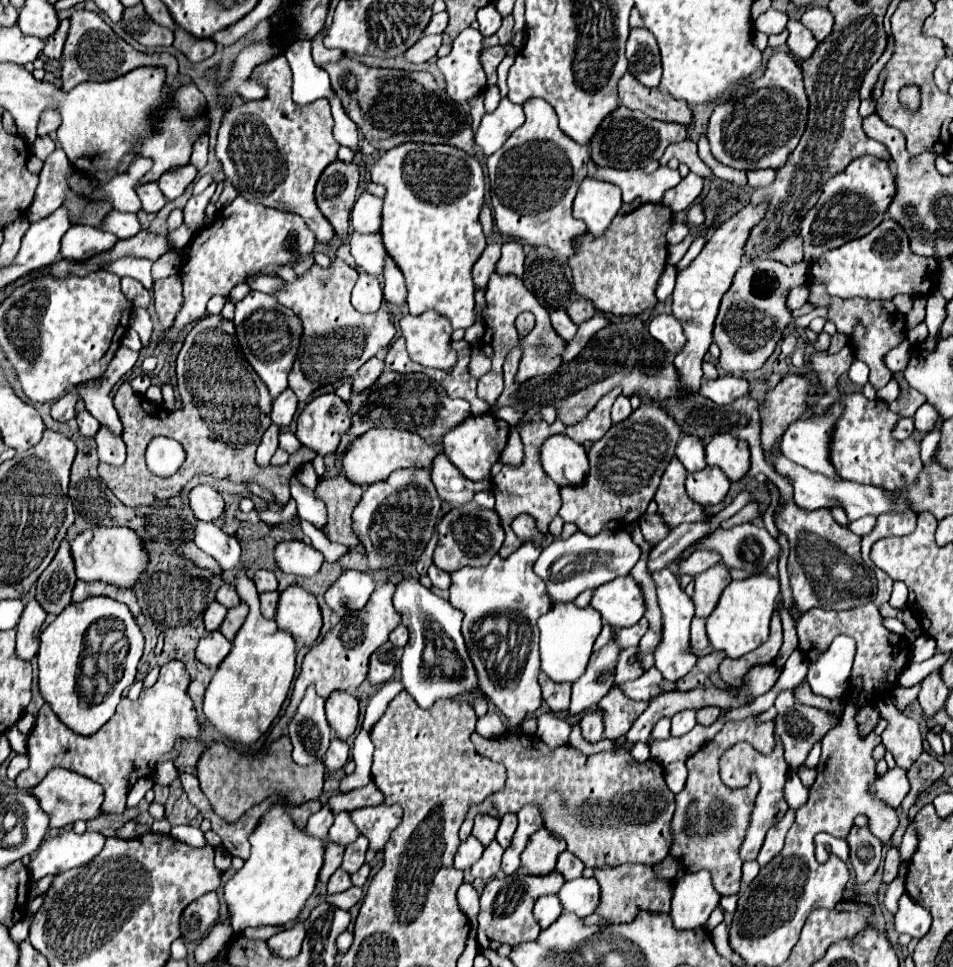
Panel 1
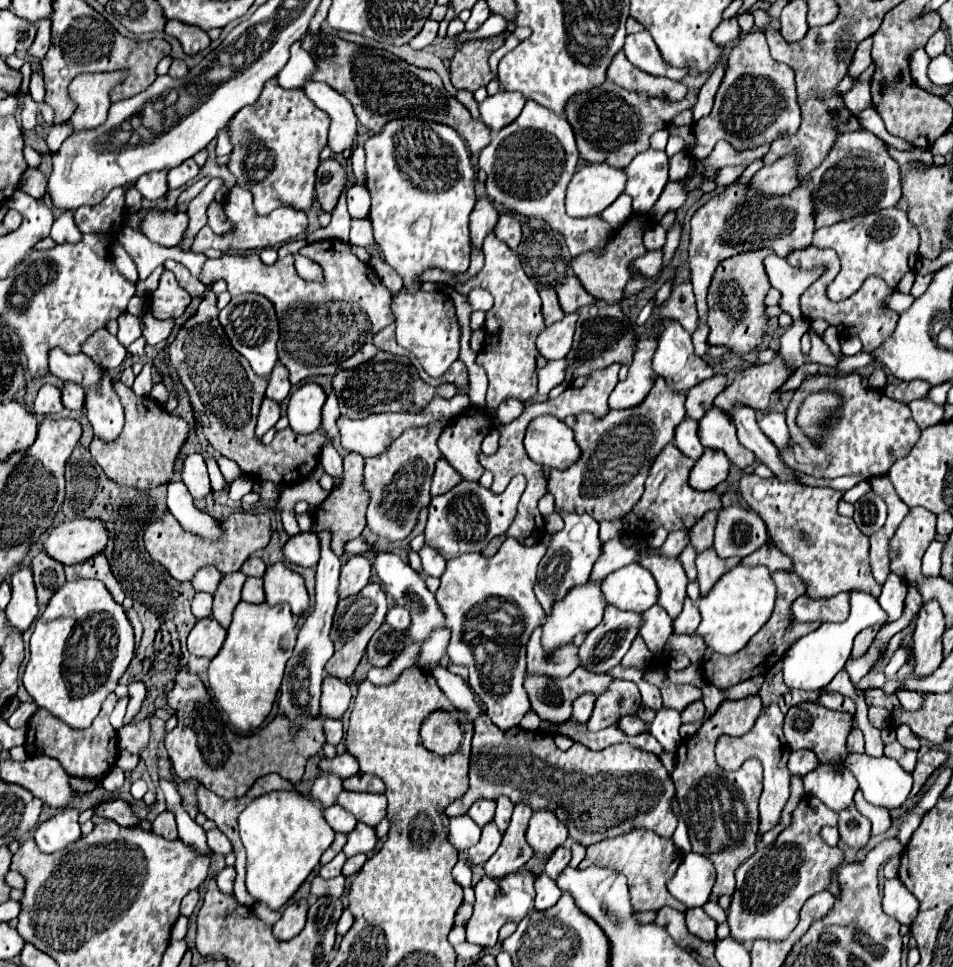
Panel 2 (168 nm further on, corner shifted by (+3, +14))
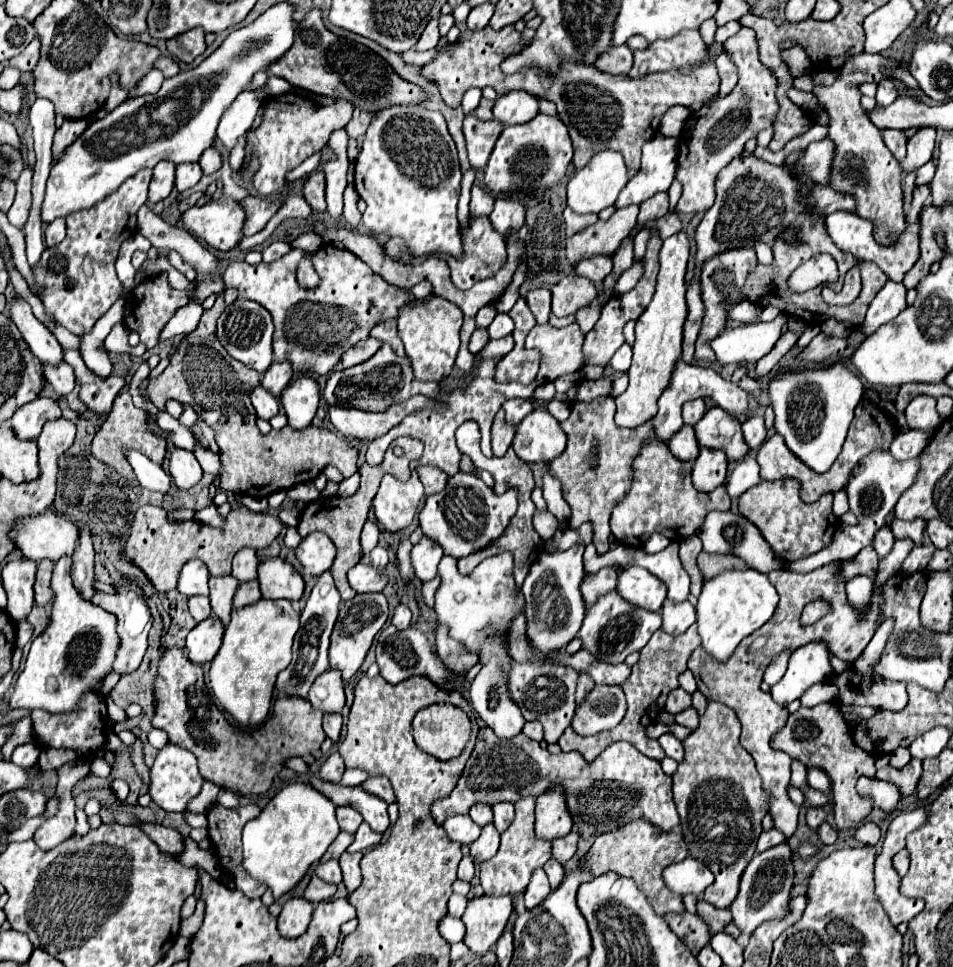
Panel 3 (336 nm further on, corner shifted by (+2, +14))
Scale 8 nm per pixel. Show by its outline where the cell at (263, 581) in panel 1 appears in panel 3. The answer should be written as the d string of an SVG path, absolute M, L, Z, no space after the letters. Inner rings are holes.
M244 548L236 554L234 564L232 564L232 576L238 578L240 582L248 582L248 580L256 580L258 578L258 556L254 550Z

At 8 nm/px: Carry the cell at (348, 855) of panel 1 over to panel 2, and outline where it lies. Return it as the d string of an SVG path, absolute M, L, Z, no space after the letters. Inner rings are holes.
M359 822L357 828L355 828L347 838L349 838L349 840L347 840L345 848L343 848L343 852L345 852L347 858L351 858L351 856L355 856L355 854L361 854L361 852L367 854L367 852L371 852L371 850L375 848L375 844L377 844L375 828L367 826L367 824L363 824L363 822Z

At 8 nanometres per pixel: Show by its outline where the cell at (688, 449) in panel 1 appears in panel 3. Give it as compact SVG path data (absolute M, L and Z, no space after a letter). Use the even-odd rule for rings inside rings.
M682 426L672 438L670 438L670 450L674 452L674 456L678 456L684 462L694 462L698 458L700 446L694 434L692 426Z

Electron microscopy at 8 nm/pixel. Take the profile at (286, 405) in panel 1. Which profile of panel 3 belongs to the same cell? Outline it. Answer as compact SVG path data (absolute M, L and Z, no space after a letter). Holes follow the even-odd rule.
M272 362L272 366L262 374L262 386L276 398L280 398L282 390L292 380L292 368L286 362Z

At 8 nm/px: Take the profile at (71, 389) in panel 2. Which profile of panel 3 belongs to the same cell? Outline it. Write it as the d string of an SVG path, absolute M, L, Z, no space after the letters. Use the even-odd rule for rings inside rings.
M62 362L58 368L44 368L44 378L52 384L52 388L56 390L56 394L60 398L68 396L74 390L74 386L76 386L74 370L66 362Z

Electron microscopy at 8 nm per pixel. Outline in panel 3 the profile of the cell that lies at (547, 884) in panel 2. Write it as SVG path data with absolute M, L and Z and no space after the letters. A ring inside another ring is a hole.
M538 868L534 872L534 876L530 878L528 888L526 888L526 908L528 910L536 908L538 904L542 904L548 898L550 892L552 892L552 888L548 884L548 876L546 876L546 872L542 868Z

